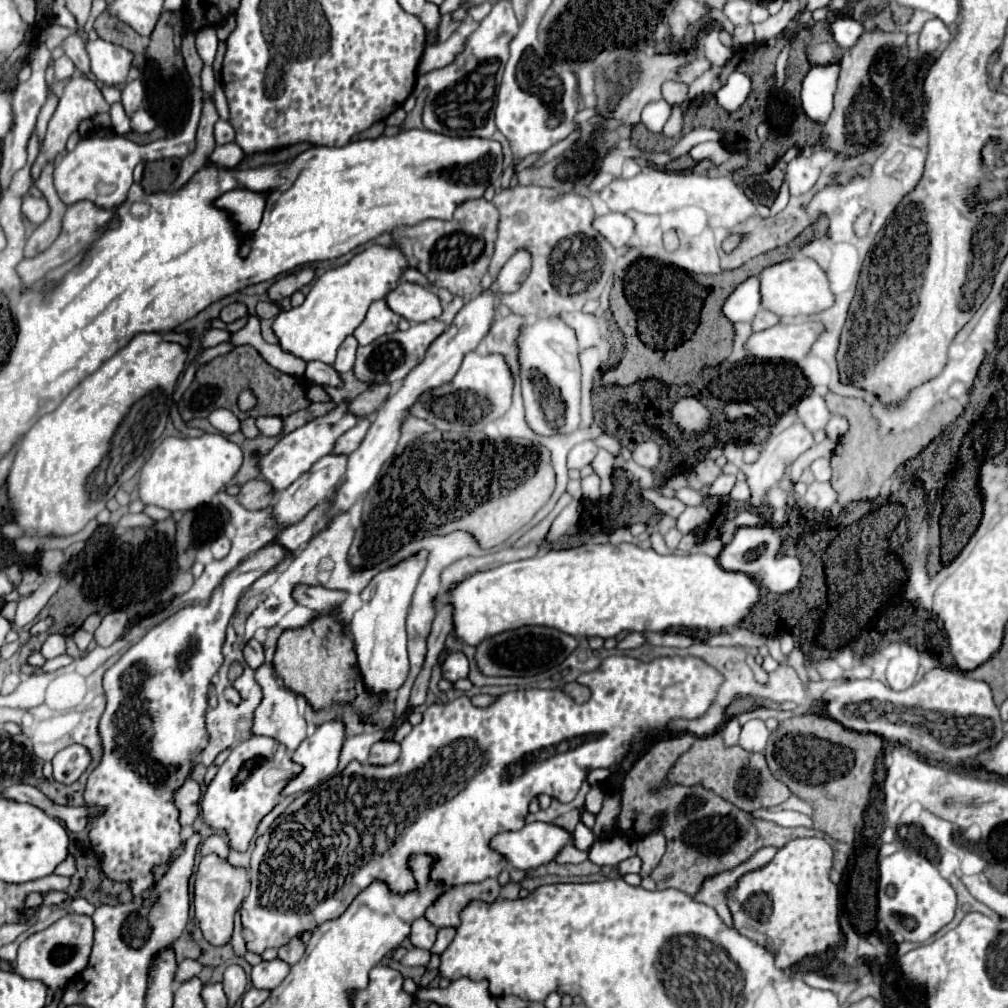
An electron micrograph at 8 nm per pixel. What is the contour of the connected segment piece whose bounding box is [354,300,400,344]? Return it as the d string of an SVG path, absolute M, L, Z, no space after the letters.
M378 300L372 304L372 308L368 308L366 320L354 330L354 336L358 340L358 344L370 344L380 336L386 336L390 332L398 330L398 320L400 316L394 314L384 300Z

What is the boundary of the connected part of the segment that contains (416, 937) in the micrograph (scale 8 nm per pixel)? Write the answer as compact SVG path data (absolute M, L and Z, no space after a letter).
M418 918L414 924L412 924L412 932L410 932L410 942L416 946L416 948L424 948L424 950L430 950L436 942L436 932L438 928L434 924L430 924L426 918Z

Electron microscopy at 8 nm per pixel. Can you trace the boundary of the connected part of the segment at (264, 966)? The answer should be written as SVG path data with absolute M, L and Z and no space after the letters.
M272 960L272 962L260 962L258 966L252 968L252 974L250 974L250 980L254 984L254 988L260 988L260 990L274 990L290 972L290 966L282 960Z

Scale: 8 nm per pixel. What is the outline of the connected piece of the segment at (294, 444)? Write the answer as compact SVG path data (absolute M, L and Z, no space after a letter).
M342 402L338 404L334 410L330 410L328 414L308 422L306 426L282 436L278 440L278 444L264 456L260 456L260 470L264 480L268 480L272 484L274 490L284 490L288 488L298 476L302 476L304 472L308 472L312 468L312 464L316 464L322 456L330 454L334 450L334 444L338 440L338 436L342 436L346 430L350 430L358 418L352 412L346 412L350 402Z

